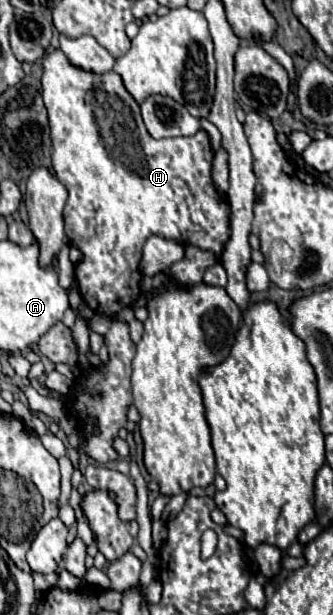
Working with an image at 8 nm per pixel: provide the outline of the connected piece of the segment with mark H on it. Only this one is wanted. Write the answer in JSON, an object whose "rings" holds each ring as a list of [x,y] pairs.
{"rings":[[[56,48],[52,52],[46,52],[46,56],[44,56],[44,64],[42,64],[42,98],[44,98],[44,104],[46,104],[46,110],[48,110],[50,138],[52,138],[52,146],[54,146],[52,148],[52,168],[54,168],[56,178],[70,192],[68,202],[64,206],[66,238],[70,240],[72,246],[80,248],[82,254],[84,254],[84,258],[74,268],[76,282],[78,282],[78,290],[80,290],[82,298],[86,300],[86,304],[94,312],[100,312],[100,314],[106,314],[106,316],[114,316],[122,308],[128,308],[128,306],[132,306],[136,302],[136,298],[140,296],[138,280],[142,278],[142,274],[138,272],[138,256],[142,256],[142,244],[146,242],[146,236],[150,236],[150,232],[158,232],[158,236],[170,236],[172,240],[178,240],[182,246],[198,244],[198,248],[210,248],[212,252],[218,252],[218,256],[222,254],[222,248],[224,248],[226,240],[230,238],[230,206],[224,200],[220,200],[220,194],[212,186],[210,168],[212,168],[214,154],[210,150],[210,140],[208,140],[208,134],[204,130],[196,132],[190,138],[162,138],[162,140],[154,140],[144,128],[138,102],[124,88],[124,82],[122,82],[122,78],[116,72],[96,74],[96,72],[84,70],[80,66],[74,66],[74,64],[70,64],[70,60],[66,58],[66,54],[60,48]]]}

